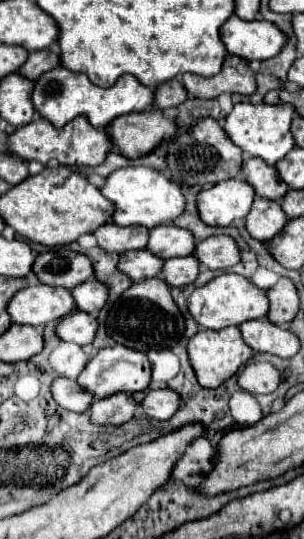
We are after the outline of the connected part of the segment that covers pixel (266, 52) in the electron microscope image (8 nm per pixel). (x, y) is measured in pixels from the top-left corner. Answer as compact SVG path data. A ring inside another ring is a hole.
M231 16L221 26L219 36L229 54L239 56L247 62L273 58L287 42L287 36L279 28L275 28L275 24L265 20L245 22L237 16Z

